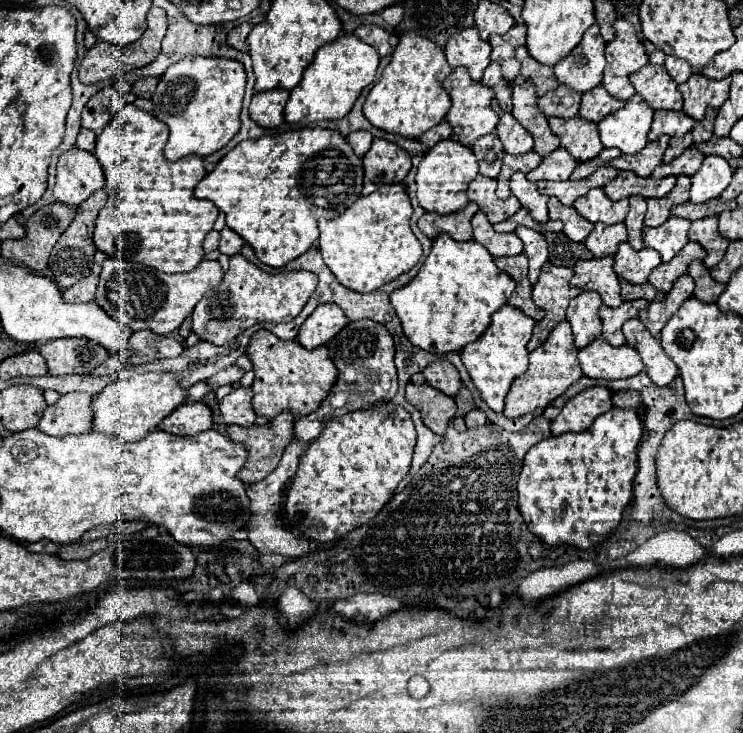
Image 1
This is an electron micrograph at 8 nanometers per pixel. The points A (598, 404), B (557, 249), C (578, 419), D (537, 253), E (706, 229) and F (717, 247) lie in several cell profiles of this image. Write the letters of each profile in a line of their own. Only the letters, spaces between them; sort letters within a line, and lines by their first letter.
A C
B
D
E F

